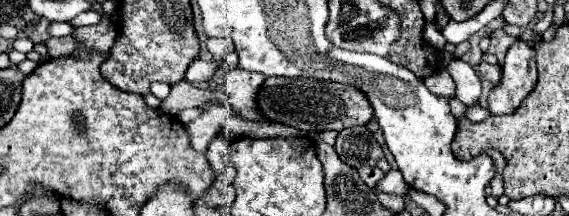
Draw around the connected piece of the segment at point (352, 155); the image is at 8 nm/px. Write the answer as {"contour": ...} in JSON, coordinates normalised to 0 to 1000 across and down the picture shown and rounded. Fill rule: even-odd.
{"contour":[[[643,583],[605,593],[594,620],[587,694],[594,704],[598,741],[605,741],[619,778],[626,778],[633,759],[650,759],[650,769],[664,769],[675,796],[685,787],[685,759],[678,750],[668,667],[647,611]]]}

